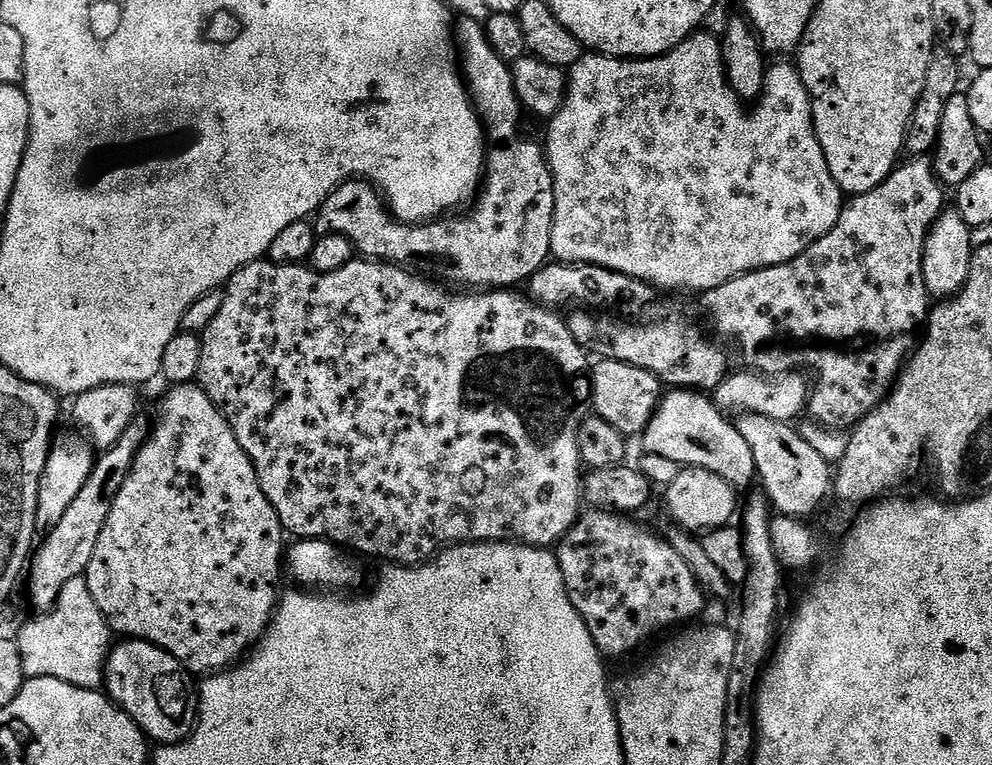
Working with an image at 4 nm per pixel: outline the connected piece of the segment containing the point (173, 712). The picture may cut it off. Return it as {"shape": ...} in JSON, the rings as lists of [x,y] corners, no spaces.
{"shape":[[[124,638],[119,643],[109,651],[108,660],[104,663],[103,687],[106,689],[108,699],[144,731],[149,741],[157,740],[155,743],[160,746],[180,744],[192,733],[198,719],[198,696],[194,691],[194,684],[188,681],[189,673],[181,668],[180,663],[166,650],[150,642]]]}

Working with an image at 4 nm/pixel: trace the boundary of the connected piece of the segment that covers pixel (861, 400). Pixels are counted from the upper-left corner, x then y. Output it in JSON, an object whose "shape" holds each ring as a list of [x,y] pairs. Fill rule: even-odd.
{"shape":[[[914,158],[908,163],[910,164],[901,163],[897,166],[874,190],[861,196],[851,197],[841,208],[840,217],[834,227],[825,236],[814,241],[805,252],[798,254],[798,258],[785,264],[763,268],[757,272],[747,272],[745,276],[734,278],[699,297],[701,306],[708,311],[708,316],[712,319],[713,329],[711,328],[711,331],[725,345],[733,344],[744,355],[743,367],[745,369],[755,369],[760,374],[796,374],[804,370],[800,368],[809,368],[810,371],[816,372],[816,384],[814,380],[810,388],[807,411],[812,412],[811,419],[815,423],[823,425],[827,429],[851,429],[859,424],[863,416],[870,414],[870,410],[874,410],[887,398],[892,387],[896,385],[896,379],[900,376],[900,371],[904,369],[908,357],[916,351],[918,337],[928,322],[930,297],[926,290],[926,282],[922,278],[922,258],[924,257],[926,238],[936,219],[946,210],[946,204],[944,204],[946,188],[936,177],[936,170],[931,159]]]}

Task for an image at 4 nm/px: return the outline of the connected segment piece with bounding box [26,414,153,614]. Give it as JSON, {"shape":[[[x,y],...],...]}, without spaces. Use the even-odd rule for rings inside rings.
{"shape":[[[137,414],[133,418],[126,430],[122,430],[122,438],[118,438],[118,442],[114,442],[114,446],[101,455],[104,456],[101,460],[99,457],[93,463],[90,478],[86,486],[78,490],[78,498],[70,502],[66,514],[62,514],[62,518],[43,537],[44,545],[35,549],[26,572],[26,580],[28,576],[28,600],[36,607],[37,613],[49,612],[56,604],[62,586],[66,586],[70,578],[87,573],[94,546],[98,546],[98,534],[102,534],[102,526],[106,526],[106,518],[110,514],[114,498],[118,490],[122,490],[122,482],[130,474],[138,450],[152,435],[152,425],[153,421],[149,417],[147,420],[144,414]]]}

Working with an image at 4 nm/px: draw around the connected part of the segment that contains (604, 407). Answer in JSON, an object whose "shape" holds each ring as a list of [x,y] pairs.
{"shape":[[[600,358],[591,365],[590,383],[592,385],[592,407],[597,417],[620,431],[625,438],[632,438],[632,436],[636,438],[647,431],[648,424],[662,399],[660,379],[650,374],[650,370],[630,366],[621,360]]]}

